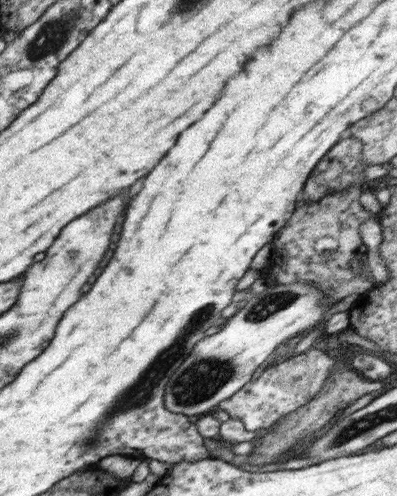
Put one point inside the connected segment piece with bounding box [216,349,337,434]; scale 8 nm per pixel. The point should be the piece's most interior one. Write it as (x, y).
(284, 386)

